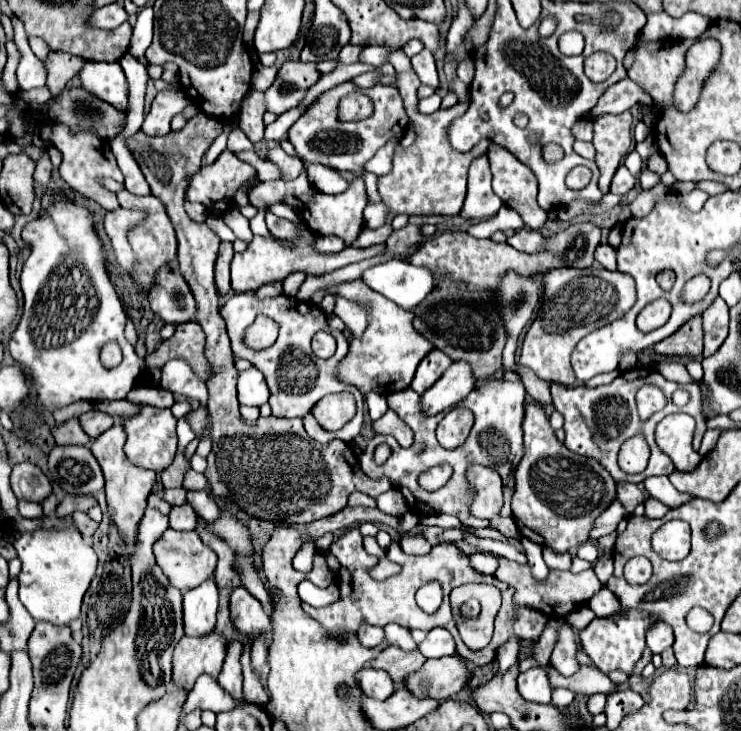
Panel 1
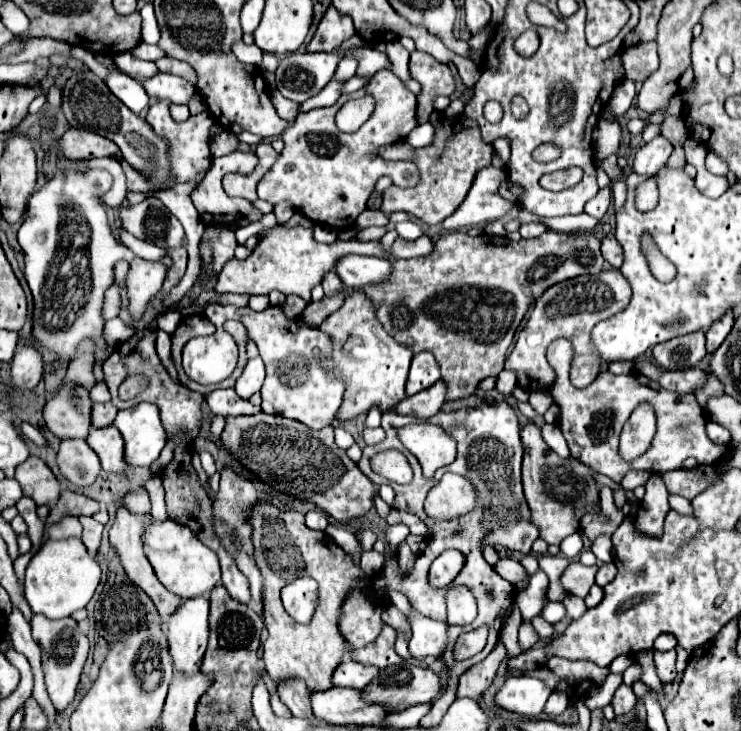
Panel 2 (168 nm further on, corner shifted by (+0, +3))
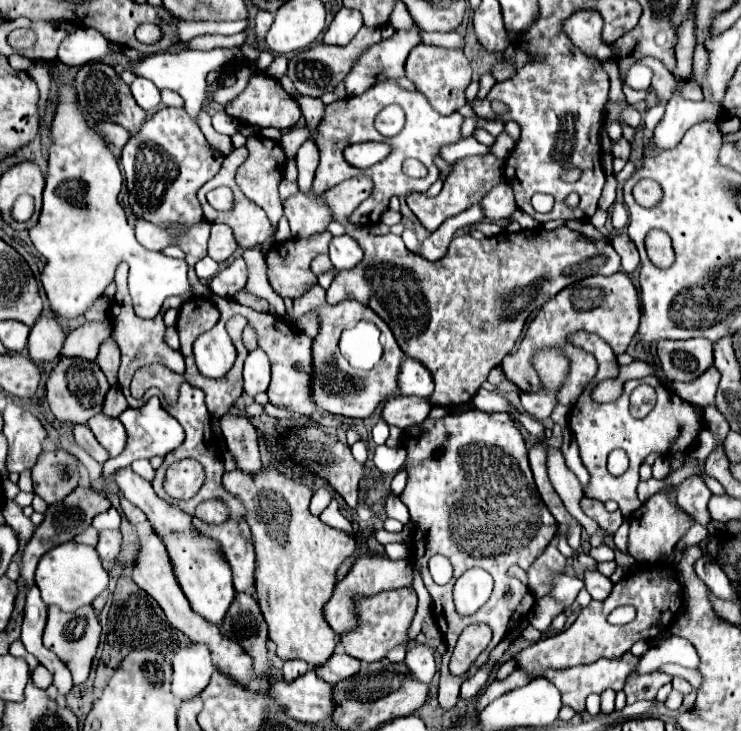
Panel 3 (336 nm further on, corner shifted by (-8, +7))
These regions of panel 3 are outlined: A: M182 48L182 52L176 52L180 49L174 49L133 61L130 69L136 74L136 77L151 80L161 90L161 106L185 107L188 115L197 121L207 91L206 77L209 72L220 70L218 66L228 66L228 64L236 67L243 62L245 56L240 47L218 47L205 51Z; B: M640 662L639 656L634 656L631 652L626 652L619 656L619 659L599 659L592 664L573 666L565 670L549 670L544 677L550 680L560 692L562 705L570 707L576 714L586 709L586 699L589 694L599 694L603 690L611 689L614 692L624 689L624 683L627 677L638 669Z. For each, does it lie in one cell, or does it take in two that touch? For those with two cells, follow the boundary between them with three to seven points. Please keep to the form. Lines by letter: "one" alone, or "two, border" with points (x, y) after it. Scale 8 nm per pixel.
A: two, border (161, 91), (164, 88), (175, 91), (183, 100), (185, 106)
B: one

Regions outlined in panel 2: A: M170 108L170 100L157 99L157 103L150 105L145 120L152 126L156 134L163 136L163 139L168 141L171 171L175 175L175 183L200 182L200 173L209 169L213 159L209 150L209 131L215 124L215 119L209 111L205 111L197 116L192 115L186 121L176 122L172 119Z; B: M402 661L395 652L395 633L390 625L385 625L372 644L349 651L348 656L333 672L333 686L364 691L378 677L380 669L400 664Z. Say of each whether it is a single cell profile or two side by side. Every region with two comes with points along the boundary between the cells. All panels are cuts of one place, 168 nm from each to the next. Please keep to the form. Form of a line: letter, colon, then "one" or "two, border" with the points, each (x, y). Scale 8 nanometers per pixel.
A: one
B: two, border (348, 656), (355, 661), (375, 665), (379, 669)

